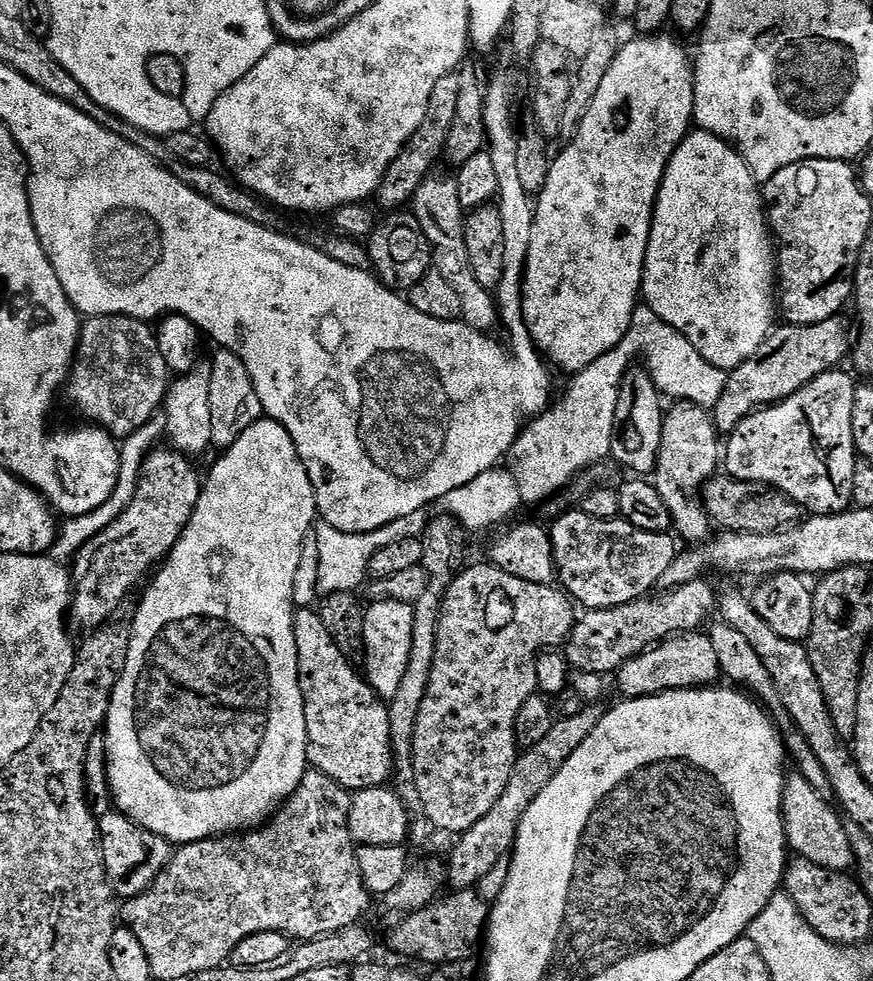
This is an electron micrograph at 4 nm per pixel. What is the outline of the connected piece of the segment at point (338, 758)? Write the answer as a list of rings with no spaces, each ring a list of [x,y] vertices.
[[[301,608],[294,615],[294,638],[298,646],[298,674],[302,686],[302,698],[306,710],[306,738],[308,739],[308,762],[315,771],[326,774],[349,792],[379,788],[387,785],[394,776],[392,743],[390,742],[390,714],[388,705],[368,685],[367,679],[358,671],[351,659],[330,638],[330,630],[322,626],[319,611]]]

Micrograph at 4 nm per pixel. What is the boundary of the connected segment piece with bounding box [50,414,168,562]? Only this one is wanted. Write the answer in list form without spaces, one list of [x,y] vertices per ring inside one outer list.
[[[157,414],[150,418],[150,422],[146,422],[146,426],[138,426],[138,430],[134,430],[134,434],[123,437],[120,444],[120,477],[116,483],[114,494],[110,494],[110,498],[106,498],[106,502],[102,502],[102,506],[98,506],[98,510],[94,510],[90,514],[65,519],[59,525],[56,541],[53,542],[50,549],[52,559],[61,562],[75,561],[82,546],[86,546],[86,542],[90,542],[90,538],[94,538],[106,526],[110,526],[110,522],[114,522],[114,518],[118,518],[118,514],[122,514],[126,510],[126,506],[130,506],[136,493],[138,466],[143,464],[145,456],[165,439],[167,426],[168,423],[164,415]]]

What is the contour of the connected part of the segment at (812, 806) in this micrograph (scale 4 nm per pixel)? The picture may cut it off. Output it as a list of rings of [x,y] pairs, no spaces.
[[[792,774],[785,779],[782,810],[788,847],[796,856],[806,858],[810,862],[818,862],[818,866],[826,866],[835,872],[848,872],[854,861],[850,838],[844,829],[845,821],[841,813],[835,807],[832,809],[824,799],[825,793],[814,790],[814,786],[806,782],[806,778]]]

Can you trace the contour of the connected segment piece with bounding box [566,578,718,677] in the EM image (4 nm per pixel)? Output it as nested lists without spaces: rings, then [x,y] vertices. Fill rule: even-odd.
[[[704,578],[691,580],[677,588],[661,591],[661,596],[649,594],[622,606],[585,611],[577,619],[566,641],[568,664],[575,671],[593,672],[607,677],[619,672],[621,666],[630,662],[630,658],[656,647],[663,640],[678,636],[682,632],[699,631],[708,614],[713,615],[718,606],[716,590],[706,581]]]

